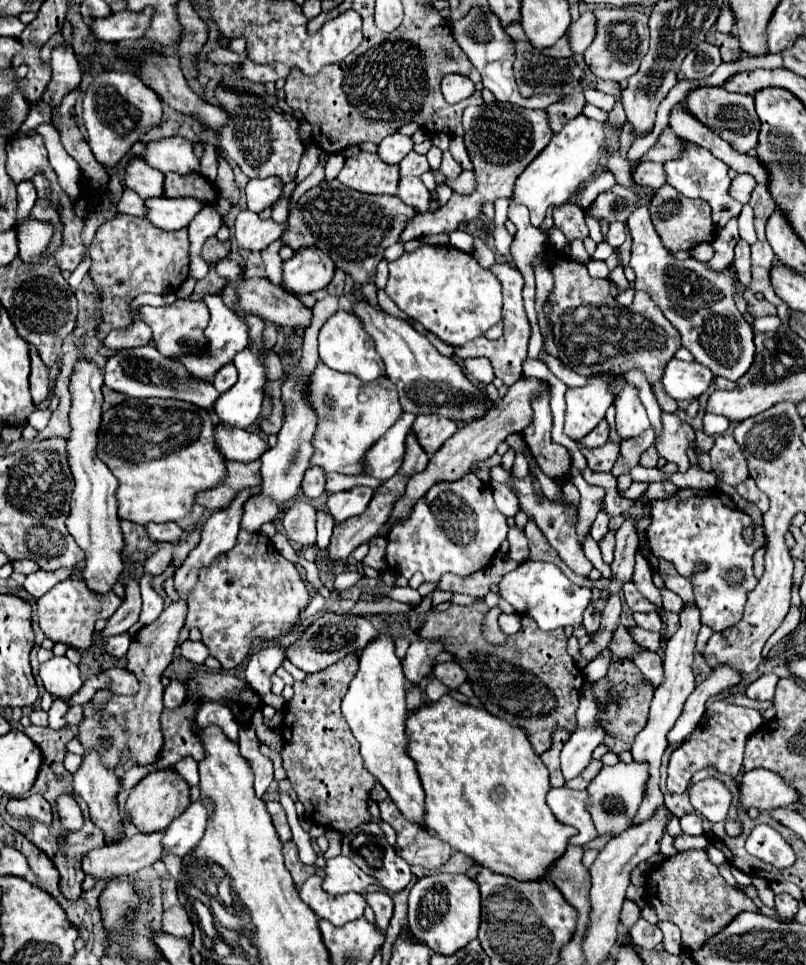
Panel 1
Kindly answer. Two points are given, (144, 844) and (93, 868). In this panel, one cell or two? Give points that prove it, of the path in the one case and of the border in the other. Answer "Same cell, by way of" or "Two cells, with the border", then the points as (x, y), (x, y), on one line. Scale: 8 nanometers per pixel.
Same cell, by way of (119, 862)

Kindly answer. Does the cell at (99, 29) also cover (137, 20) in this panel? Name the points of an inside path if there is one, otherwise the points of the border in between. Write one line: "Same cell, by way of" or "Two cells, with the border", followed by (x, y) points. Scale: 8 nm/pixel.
Same cell, by way of (120, 33)

